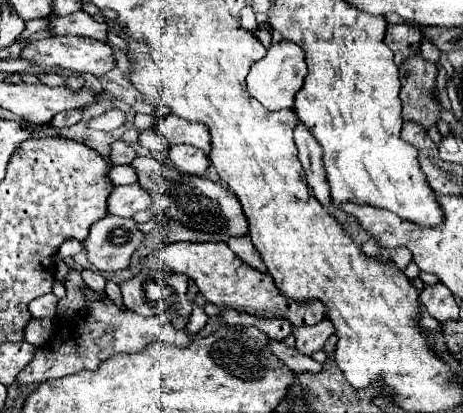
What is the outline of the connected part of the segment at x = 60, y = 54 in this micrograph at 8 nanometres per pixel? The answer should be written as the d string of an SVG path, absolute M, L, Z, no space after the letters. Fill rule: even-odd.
M50 36L42 38L36 42L28 42L24 50L20 52L22 60L30 62L32 66L52 72L56 68L70 70L74 74L94 74L94 76L104 76L116 66L114 52L106 42L98 42L94 38L80 38L80 36Z

